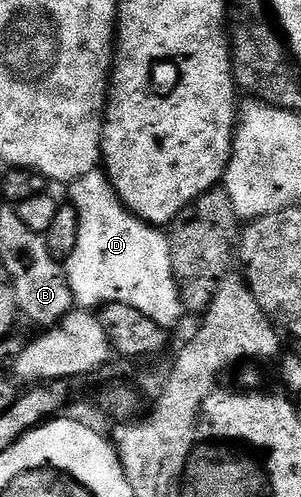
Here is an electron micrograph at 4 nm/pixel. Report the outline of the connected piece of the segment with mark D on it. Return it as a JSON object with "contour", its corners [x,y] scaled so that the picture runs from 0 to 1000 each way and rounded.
{"contour":[[[329,336],[299,342],[299,350],[272,350],[272,358],[236,364],[223,378],[223,400],[259,423],[266,441],[259,495],[246,495],[246,511],[233,511],[219,525],[226,565],[249,610],[279,624],[319,624],[365,610],[415,610],[505,640],[525,656],[571,664],[571,658],[618,636],[618,622],[578,559],[561,477],[548,469],[542,475],[532,469],[542,465],[522,453],[462,443],[405,408],[379,374],[359,362],[359,348]]]}

